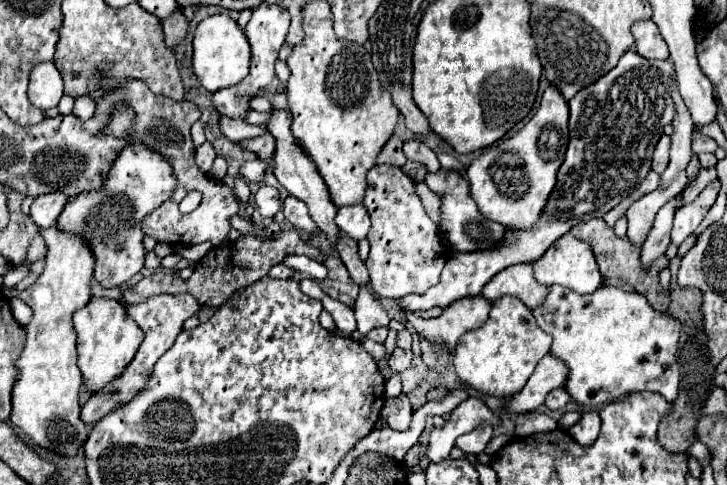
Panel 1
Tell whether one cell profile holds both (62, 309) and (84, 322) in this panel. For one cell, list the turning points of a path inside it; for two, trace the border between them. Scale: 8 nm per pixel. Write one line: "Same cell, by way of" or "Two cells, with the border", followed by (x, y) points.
Two cells, with the border (82, 386), (83, 379), (81, 371), (77, 366), (76, 332), (72, 317), (77, 310), (84, 308), (92, 300), (92, 297)

